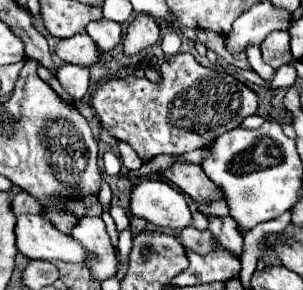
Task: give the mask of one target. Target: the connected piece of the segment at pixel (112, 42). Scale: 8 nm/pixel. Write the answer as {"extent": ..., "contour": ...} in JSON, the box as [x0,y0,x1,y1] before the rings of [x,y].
{"extent":[87,19,121,51],"contour":[[[97,19],[87,25],[87,33],[97,41],[97,47],[101,51],[113,49],[121,41],[121,25],[109,19]]]}

